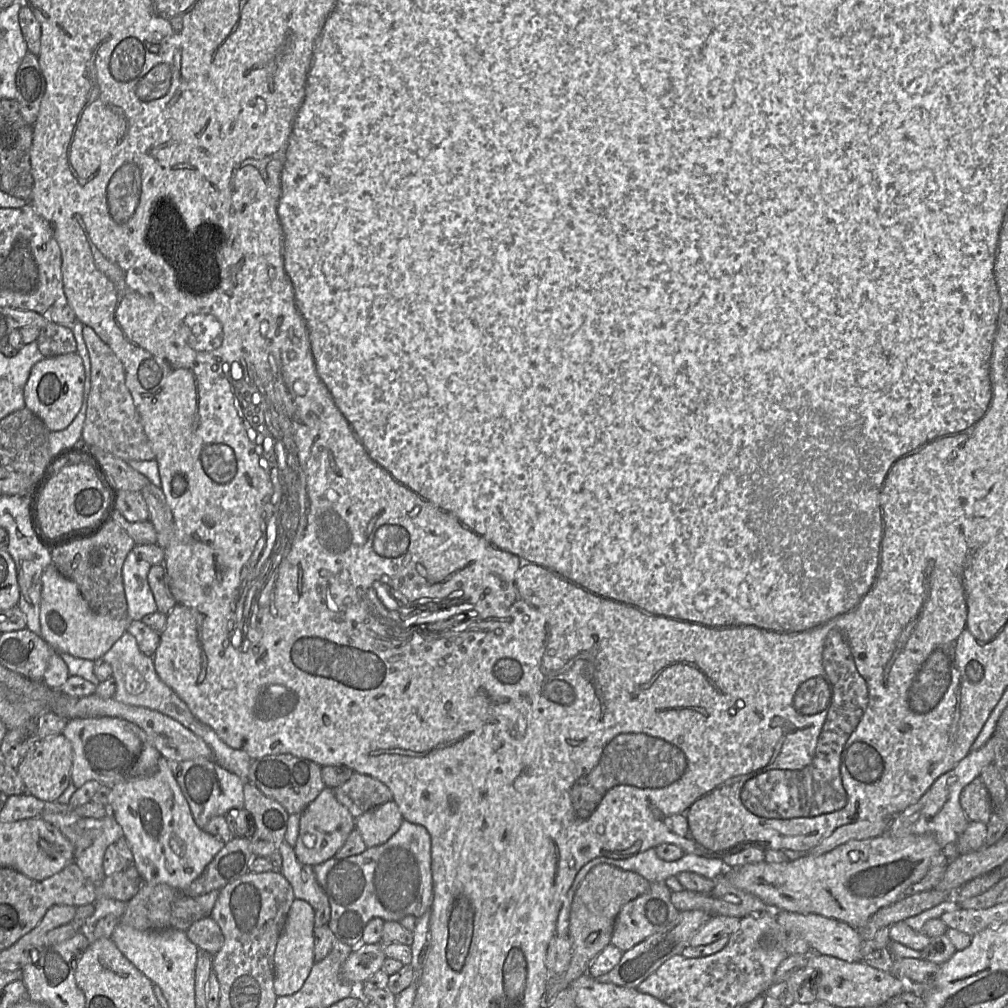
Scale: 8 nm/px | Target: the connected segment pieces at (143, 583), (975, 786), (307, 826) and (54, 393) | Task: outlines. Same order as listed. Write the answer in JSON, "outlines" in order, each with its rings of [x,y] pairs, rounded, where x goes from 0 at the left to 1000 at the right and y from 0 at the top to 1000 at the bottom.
{"outlines":[[[[131,546],[126,550],[121,563],[121,574],[126,595],[127,611],[140,615],[145,609],[156,606],[156,600],[147,578],[150,560],[138,555]]],[[[971,771],[957,780],[952,789],[952,798],[961,814],[979,817],[988,805],[981,786]]],[[[323,780],[298,809],[297,828],[292,838],[294,850],[299,856],[308,859],[332,850],[352,819],[352,812],[342,800],[335,796],[331,783]]],[[[76,350],[45,354],[36,360],[25,383],[26,405],[37,412],[51,429],[64,427],[77,412],[83,394],[84,365]]]]}

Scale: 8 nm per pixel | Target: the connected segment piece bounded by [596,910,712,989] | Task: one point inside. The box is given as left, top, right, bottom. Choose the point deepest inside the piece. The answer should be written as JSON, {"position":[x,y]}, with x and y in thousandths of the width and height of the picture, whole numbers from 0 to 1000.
{"position":[632,956]}

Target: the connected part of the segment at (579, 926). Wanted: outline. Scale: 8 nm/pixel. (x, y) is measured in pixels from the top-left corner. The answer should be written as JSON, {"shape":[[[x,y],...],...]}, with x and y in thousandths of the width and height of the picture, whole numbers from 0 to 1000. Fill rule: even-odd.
{"shape":[[[603,856],[592,857],[584,863],[568,890],[564,929],[568,940],[567,952],[559,968],[549,970],[544,988],[550,983],[563,980],[566,974],[584,965],[584,960],[591,949],[606,937],[609,915],[616,901],[642,885],[645,877],[635,867]]]}

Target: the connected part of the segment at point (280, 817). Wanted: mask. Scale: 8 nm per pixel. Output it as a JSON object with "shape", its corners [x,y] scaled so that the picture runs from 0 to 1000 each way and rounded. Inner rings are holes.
{"shape":[[[243,776],[241,786],[242,803],[251,814],[251,825],[247,828],[248,844],[254,850],[266,849],[276,844],[278,838],[282,835],[287,808],[278,797],[262,789],[248,776]]]}

